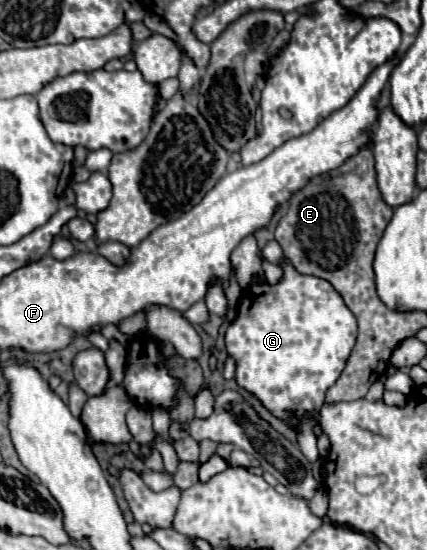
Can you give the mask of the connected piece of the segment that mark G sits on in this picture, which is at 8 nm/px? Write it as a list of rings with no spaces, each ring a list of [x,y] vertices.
[[[275,240],[259,250],[259,258],[279,264],[283,276],[277,284],[263,282],[245,290],[237,316],[225,332],[227,352],[237,362],[235,380],[241,388],[251,392],[273,416],[285,422],[297,418],[291,428],[297,432],[299,448],[307,460],[315,462],[319,452],[313,428],[319,408],[325,404],[327,388],[335,384],[353,350],[357,320],[327,280],[299,274]]]

